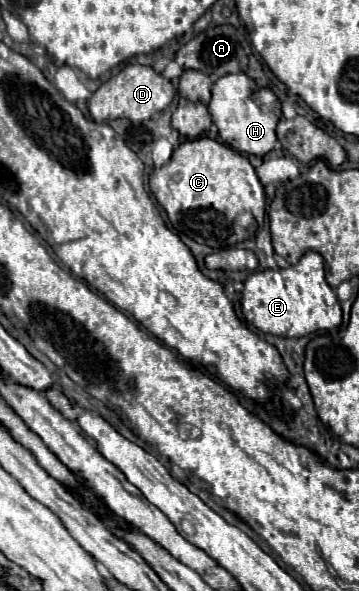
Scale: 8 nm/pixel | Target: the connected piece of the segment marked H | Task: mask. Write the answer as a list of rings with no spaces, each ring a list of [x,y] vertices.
[[[226,74],[226,76],[218,78],[212,86],[212,100],[208,104],[208,112],[214,120],[214,124],[218,126],[220,138],[228,146],[232,146],[238,152],[264,156],[276,144],[276,124],[282,118],[282,112],[280,112],[280,100],[270,90],[266,90],[266,94],[264,94],[266,106],[262,108],[256,102],[258,90],[260,90],[260,86],[250,76],[246,76],[246,74]]]

